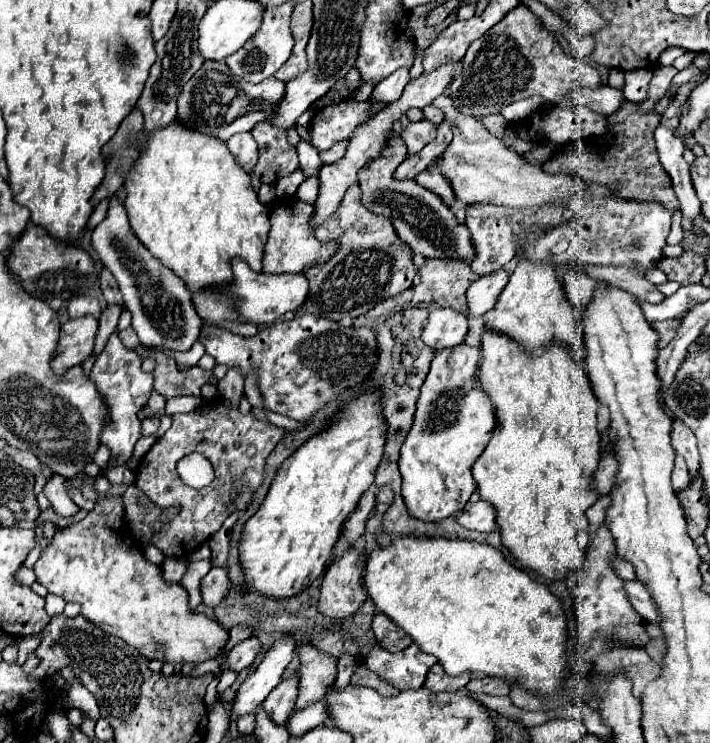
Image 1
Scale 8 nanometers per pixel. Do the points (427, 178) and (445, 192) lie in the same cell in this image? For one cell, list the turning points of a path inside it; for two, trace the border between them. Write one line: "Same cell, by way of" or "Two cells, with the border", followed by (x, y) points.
Same cell, by way of (437, 182)

